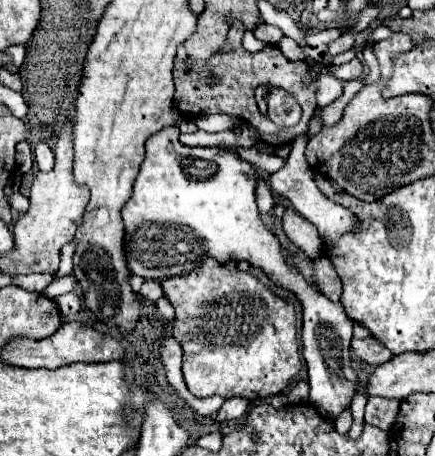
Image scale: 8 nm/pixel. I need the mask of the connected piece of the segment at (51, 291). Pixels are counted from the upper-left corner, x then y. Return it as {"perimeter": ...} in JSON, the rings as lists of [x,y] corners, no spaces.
{"perimeter":[[[69,274],[69,276],[61,276],[61,278],[55,278],[45,290],[43,294],[47,298],[57,298],[61,294],[67,294],[67,292],[77,292],[79,290],[79,282],[75,278],[75,274]]]}

